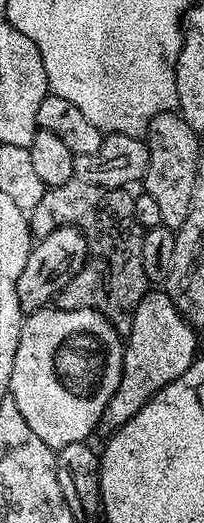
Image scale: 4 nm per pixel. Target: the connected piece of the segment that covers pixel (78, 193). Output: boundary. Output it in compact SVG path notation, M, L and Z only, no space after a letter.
M70 179L65 185L45 187L42 202L34 206L30 213L30 227L33 237L39 238L50 234L54 226L71 226L78 228L88 240L88 260L84 269L67 284L58 297L59 307L66 310L94 310L102 314L115 326L117 332L127 334L132 329L132 319L136 313L138 302L150 290L150 281L142 266L142 242L145 229L141 228L136 217L136 202L131 191L123 188L107 188L106 186L90 186L90 182Z

